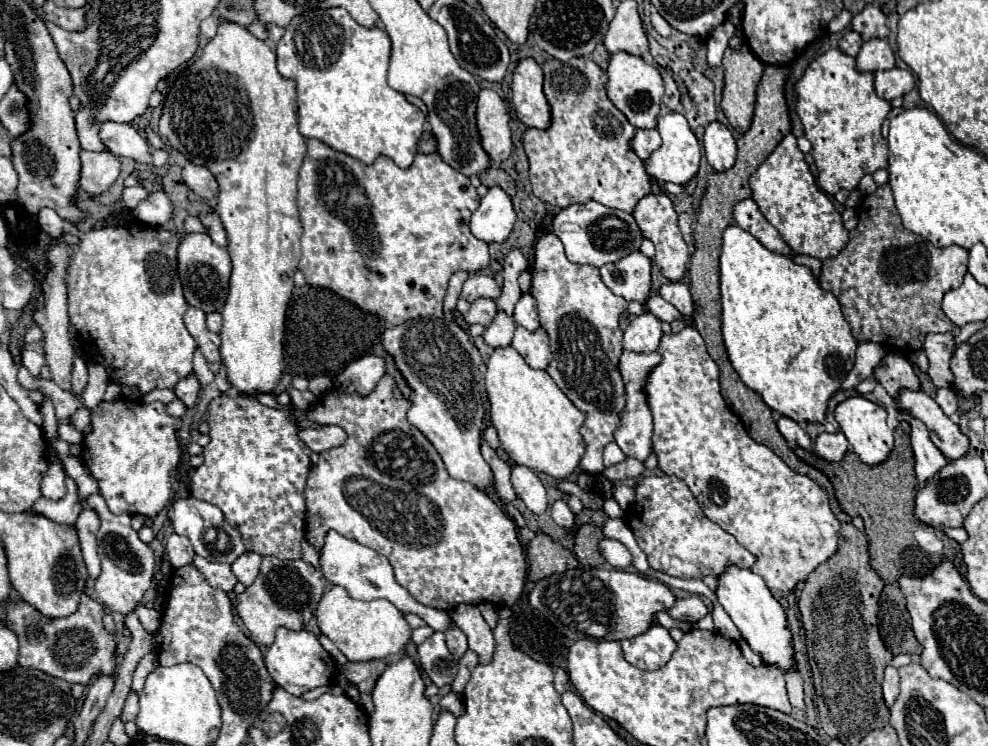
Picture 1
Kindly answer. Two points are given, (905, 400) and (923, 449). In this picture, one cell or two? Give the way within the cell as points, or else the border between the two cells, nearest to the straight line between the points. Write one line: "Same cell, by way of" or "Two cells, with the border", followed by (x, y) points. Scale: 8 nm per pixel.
Two cells, with the border (899, 411), (907, 411), (912, 417), (919, 419), (926, 425), (932, 443), (942, 451), (946, 459), (949, 459), (949, 462)

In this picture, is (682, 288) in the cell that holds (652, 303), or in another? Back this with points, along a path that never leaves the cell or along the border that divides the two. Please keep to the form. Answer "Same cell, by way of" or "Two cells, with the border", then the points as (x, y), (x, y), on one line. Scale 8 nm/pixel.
Two cells, with the border (659, 294), (666, 301), (668, 301), (668, 303), (674, 305), (674, 307), (678, 309), (678, 311), (680, 311), (682, 315), (685, 316)

